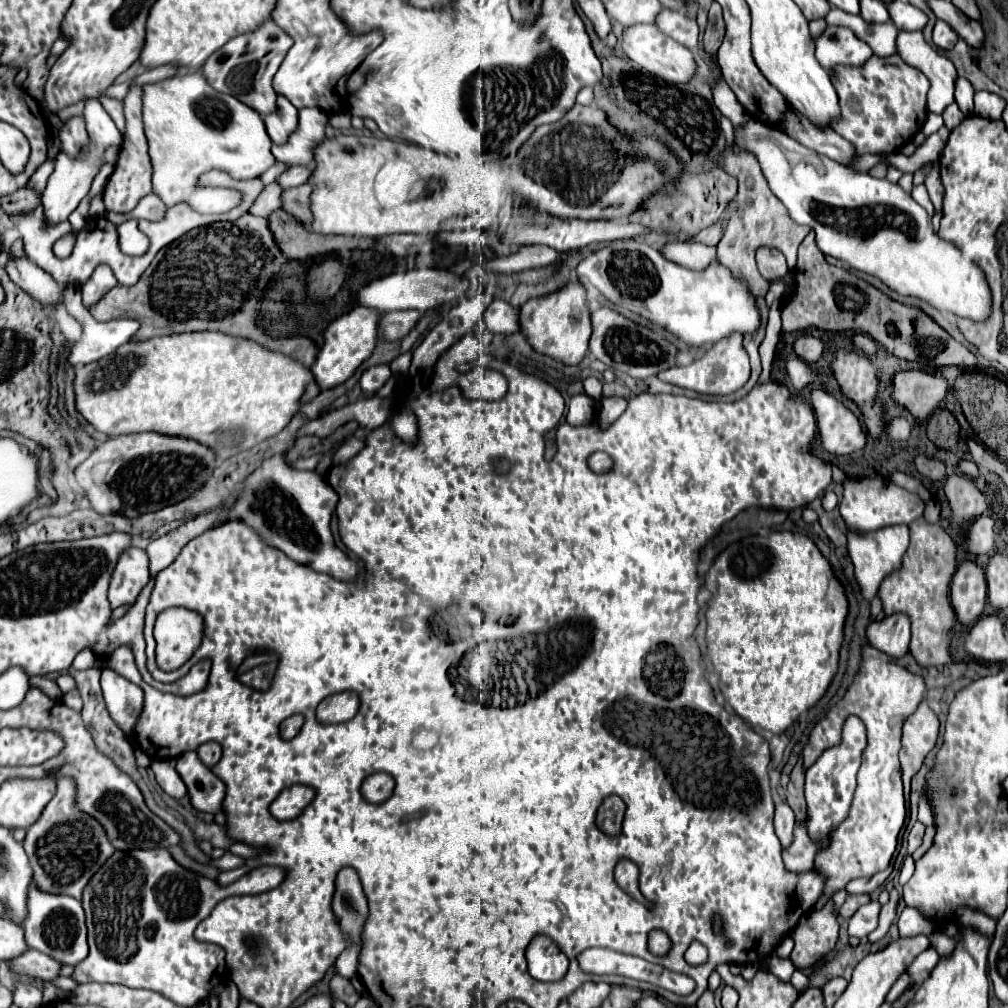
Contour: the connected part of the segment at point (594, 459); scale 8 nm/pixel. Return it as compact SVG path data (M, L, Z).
M594 453L594 455L590 455L588 465L592 465L592 469L594 469L596 473L608 473L608 471L612 471L614 461L612 461L610 455L606 455L606 453Z

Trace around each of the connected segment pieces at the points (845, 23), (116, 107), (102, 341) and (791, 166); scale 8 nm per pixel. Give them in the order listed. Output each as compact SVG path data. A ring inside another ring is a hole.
M832 7L830 13L826 15L826 23L836 25L836 27L848 27L850 31L854 31L854 35L858 39L868 43L872 47L874 55L878 55L878 57L890 57L890 55L898 53L898 49L896 49L898 29L894 27L892 21L864 23L864 19L860 19L860 15L852 15L852 13Z
M102 97L102 105L104 105L104 109L110 113L110 117L114 119L116 127L120 129L120 133L124 133L124 113L122 113L122 103L120 103L118 99Z
M80 307L78 311L74 311L74 319L82 325L82 337L72 345L66 357L66 361L72 367L80 363L86 365L110 355L120 345L128 343L140 327L138 321L134 319L112 319L112 321L100 323L92 319L86 307Z
M754 119L748 123L748 131L736 131L736 145L758 155L772 193L780 197L796 223L814 229L818 249L824 255L842 259L852 269L878 277L890 291L896 291L902 297L918 297L950 317L964 317L980 323L992 315L992 293L984 271L954 243L944 241L936 231L932 231L926 209L920 207L898 183L876 179L864 171L856 171L824 155L816 155L814 151L808 151L796 143L784 131L764 127L764 123L756 123Z

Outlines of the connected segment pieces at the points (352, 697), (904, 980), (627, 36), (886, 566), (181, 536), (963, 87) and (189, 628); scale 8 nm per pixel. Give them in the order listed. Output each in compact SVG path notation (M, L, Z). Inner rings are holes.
M342 691L332 697L332 723L342 723L342 721L350 721L356 711L358 711L358 695L352 691Z
M904 973L904 975L894 983L894 987L890 989L890 993L888 993L888 999L886 999L886 1001L894 1003L894 1001L896 1001L896 999L898 999L898 997L908 989L908 987L910 987L910 975L906 975L906 973Z
M634 25L628 27L624 31L624 41L622 41L622 49L624 53L638 63L640 67L644 67L648 73L664 79L664 81L672 81L672 83L688 83L698 65L696 59L692 55L692 51L688 51L684 45L680 45L678 41L670 39L668 35L664 35L656 25Z
M894 525L894 527L884 527L866 535L858 535L858 533L848 533L848 551L850 551L850 559L854 563L854 577L856 583L860 587L860 595L866 601L872 601L880 583L892 575L894 571L898 571L902 567L902 557L904 551L908 549L908 527L906 525Z
M224 505L222 509L218 509L214 513L198 515L194 519L188 519L180 527L172 529L170 533L166 533L158 539L152 539L150 545L146 547L146 553L148 553L148 559L150 559L150 565L148 565L150 567L150 579L154 579L162 569L166 569L180 555L182 547L190 539L208 531L210 525L214 523L214 519L218 519L220 515L224 515L224 519L228 517L228 505Z
M966 77L956 79L956 91L954 91L954 101L958 103L960 111L964 115L974 113L974 87Z
M170 607L158 615L154 625L154 637L158 643L156 661L162 671L174 671L192 657L194 649L200 645L200 627L204 627L200 623L200 617L194 611L188 611L182 607Z

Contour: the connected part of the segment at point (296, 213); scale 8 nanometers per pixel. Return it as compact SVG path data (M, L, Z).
M304 183L292 189L286 189L282 195L282 209L296 219L300 225L308 225L308 219L312 219L312 213L308 211L308 195L312 193L312 185Z

